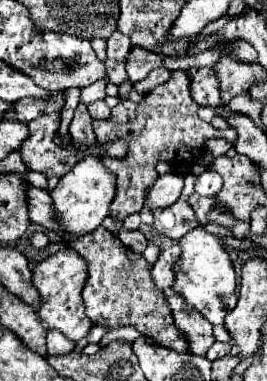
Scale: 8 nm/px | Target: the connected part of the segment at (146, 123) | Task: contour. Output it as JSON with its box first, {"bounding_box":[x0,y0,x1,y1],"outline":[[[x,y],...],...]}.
{"bounding_box":[92,71,236,223],"outline":[[[174,71],[172,79],[154,87],[140,103],[132,101],[120,101],[108,119],[94,119],[92,121],[96,139],[100,143],[112,141],[112,139],[124,139],[128,143],[128,157],[126,159],[110,159],[102,157],[104,165],[116,175],[116,197],[114,203],[110,205],[110,215],[118,219],[120,223],[142,209],[142,199],[146,195],[146,189],[154,185],[158,173],[156,173],[156,163],[166,161],[166,163],[182,163],[190,165],[200,153],[204,151],[204,139],[210,137],[224,137],[228,141],[236,141],[236,131],[218,131],[210,123],[202,121],[198,117],[198,105],[190,97],[190,79],[186,71]]]}

